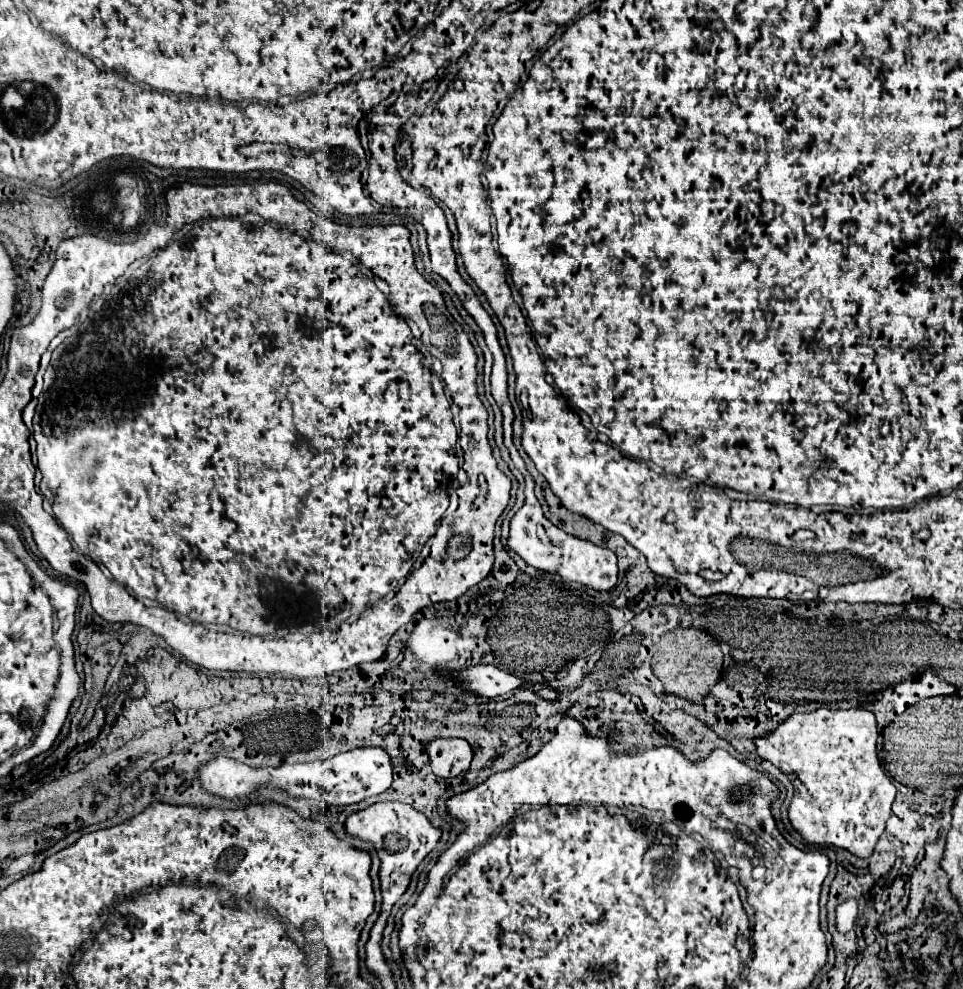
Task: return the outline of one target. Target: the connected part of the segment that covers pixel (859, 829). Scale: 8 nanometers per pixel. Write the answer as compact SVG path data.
M821 707L813 713L793 713L785 723L777 727L777 731L755 739L755 743L763 759L769 759L777 767L779 759L787 759L789 771L797 775L797 791L789 807L789 821L795 831L799 831L809 843L835 845L851 851L857 857L869 857L873 853L873 847L885 829L885 821L891 815L891 805L895 801L897 789L877 757L877 723L871 711L833 711Z

